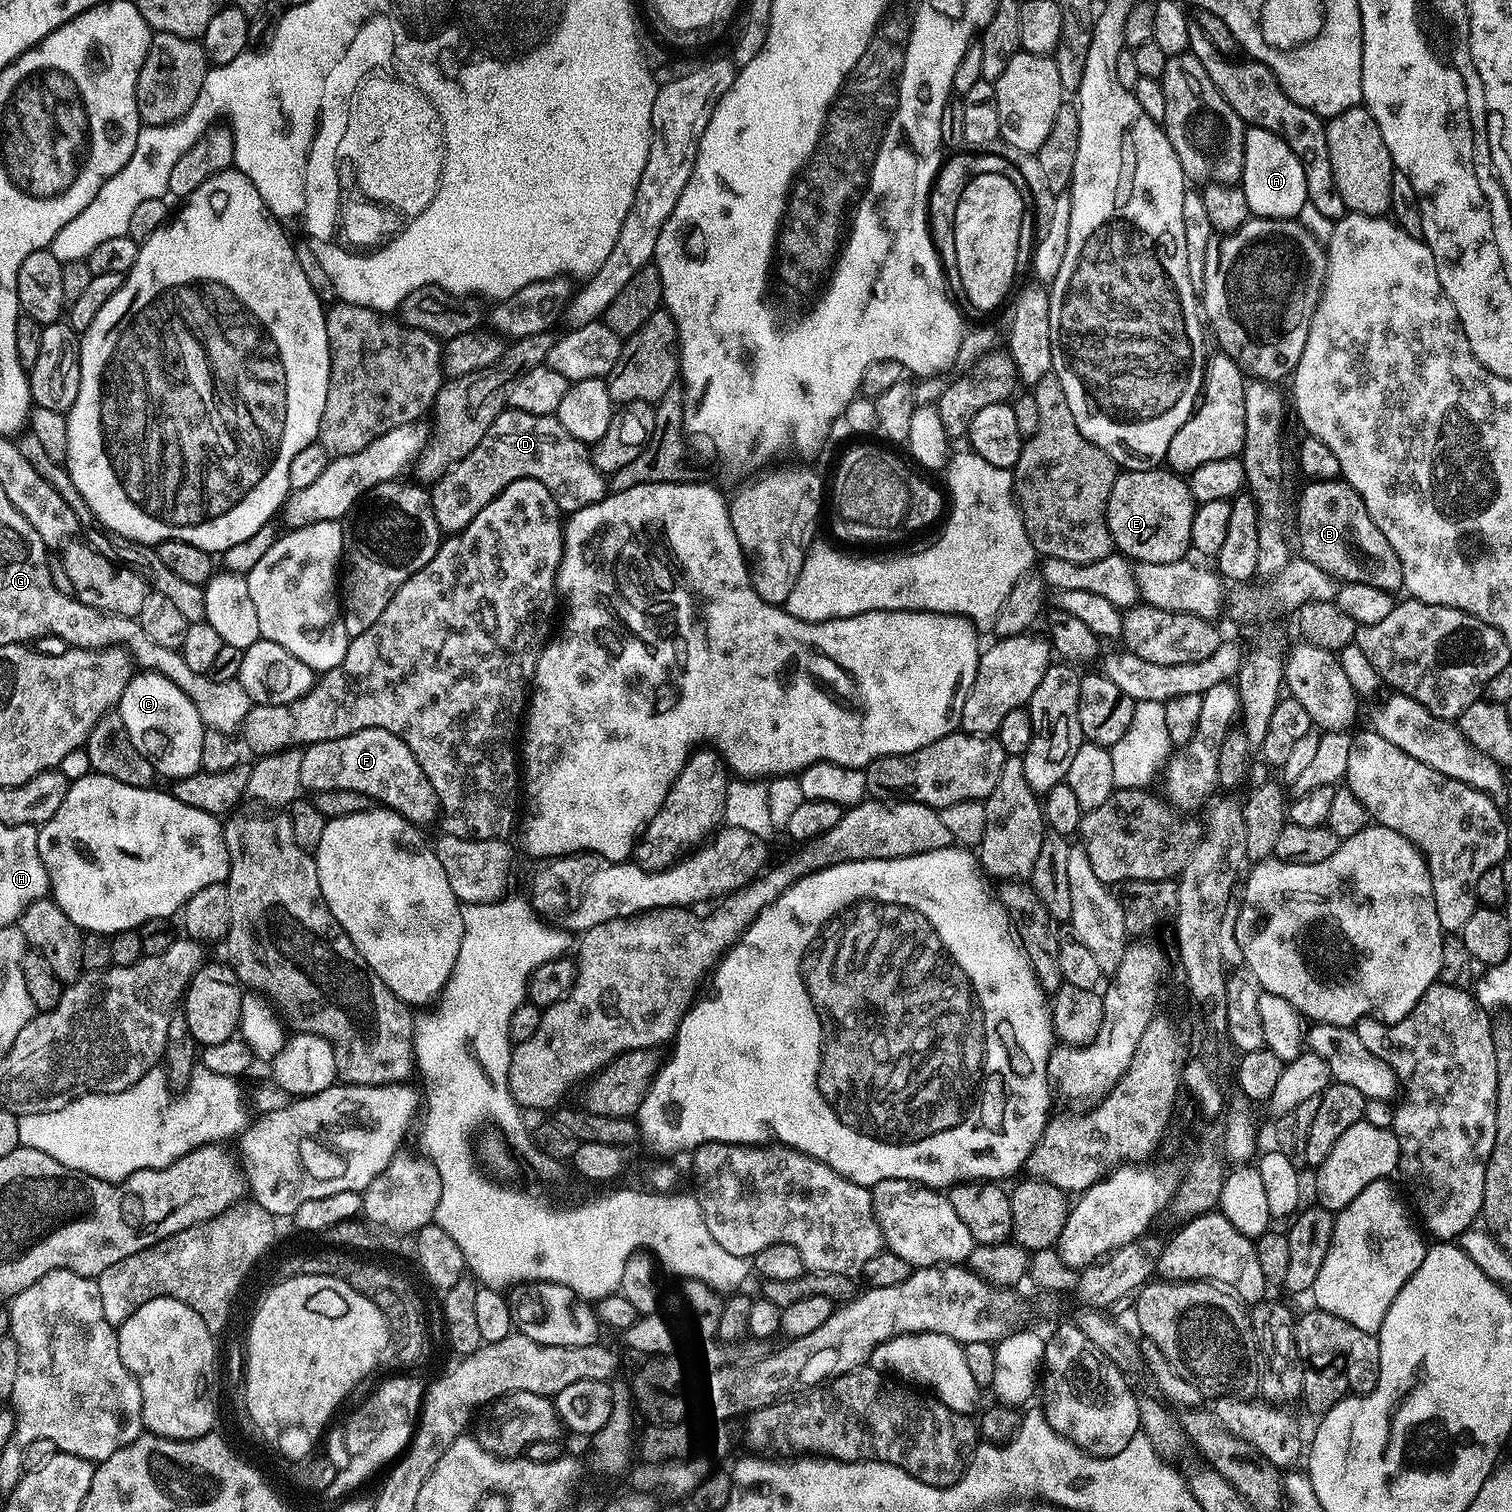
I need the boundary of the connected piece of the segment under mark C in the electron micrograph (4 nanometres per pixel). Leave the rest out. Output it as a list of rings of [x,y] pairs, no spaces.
[[[147,670],[135,673],[116,710],[134,746],[145,754],[161,777],[177,780],[201,769],[202,738],[206,731],[201,715],[190,698],[164,675]]]

